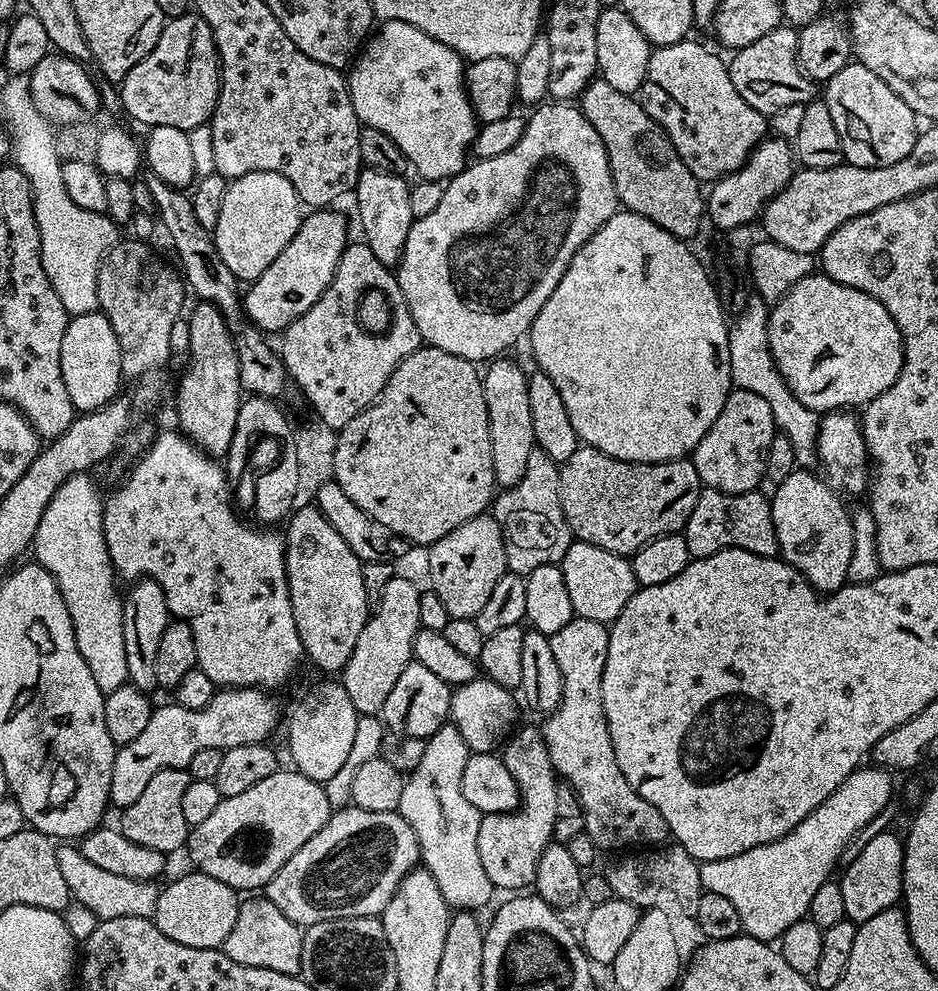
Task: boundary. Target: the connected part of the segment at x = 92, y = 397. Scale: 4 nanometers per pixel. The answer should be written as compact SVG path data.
M95 310L81 316L72 316L66 326L66 334L62 334L62 350L60 351L62 366L62 382L66 382L66 394L70 394L70 402L77 413L93 412L117 399L122 381L122 354L118 350L118 338L114 338L114 326L105 318L104 313Z

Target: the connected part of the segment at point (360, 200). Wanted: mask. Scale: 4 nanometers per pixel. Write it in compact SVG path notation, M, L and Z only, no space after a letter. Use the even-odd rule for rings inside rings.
M365 167L354 189L356 212L360 215L360 228L364 231L363 243L374 250L378 262L389 266L399 264L406 246L406 234L410 234L414 219L410 210L410 184L406 181L404 176Z

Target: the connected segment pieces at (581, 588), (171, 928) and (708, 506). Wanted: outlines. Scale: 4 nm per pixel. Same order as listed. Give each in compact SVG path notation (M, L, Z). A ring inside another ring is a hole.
M576 540L566 550L559 566L562 578L566 578L566 590L570 594L573 613L582 618L590 618L594 622L611 625L612 621L618 618L618 614L622 614L622 606L630 602L638 587L631 559L597 544Z
M189 870L185 876L180 876L159 889L156 909L153 910L151 919L156 921L158 930L162 930L166 938L182 942L182 946L223 949L226 938L238 919L240 901L236 889L226 886L226 882L218 882L218 878Z
M704 488L698 502L694 502L694 511L690 513L682 533L689 557L701 560L727 548L750 550L759 556L776 556L780 547L774 530L772 501L762 493L763 491L757 490L730 494L713 488Z

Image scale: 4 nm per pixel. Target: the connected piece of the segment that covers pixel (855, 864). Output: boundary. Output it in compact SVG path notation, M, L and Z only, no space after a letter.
M880 832L872 836L860 848L860 853L848 864L844 877L838 883L842 890L842 906L845 917L856 925L866 923L874 914L897 907L904 891L904 842L892 832Z

